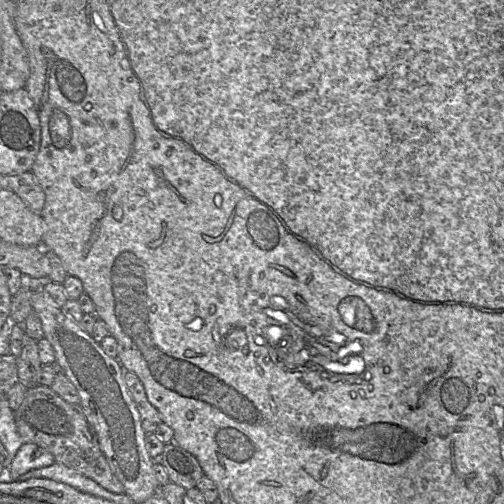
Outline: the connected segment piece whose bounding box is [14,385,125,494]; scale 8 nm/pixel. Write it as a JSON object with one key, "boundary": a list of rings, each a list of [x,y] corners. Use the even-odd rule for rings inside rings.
{"boundary":[[[31,386],[27,388],[25,398],[20,407],[14,411],[14,418],[17,431],[23,443],[33,443],[50,452],[56,462],[62,463],[66,467],[77,471],[87,478],[92,479],[107,491],[115,494],[123,494],[124,486],[112,472],[98,443],[95,431],[80,404],[71,404],[57,395],[50,387]]]}

